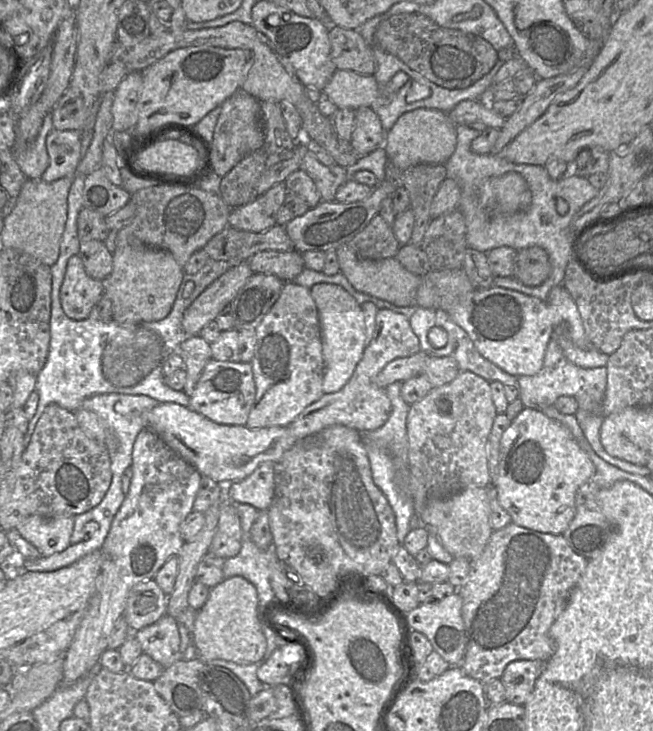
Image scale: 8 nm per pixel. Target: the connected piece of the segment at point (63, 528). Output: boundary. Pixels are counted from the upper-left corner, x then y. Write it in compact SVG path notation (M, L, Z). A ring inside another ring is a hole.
M29 516L22 520L16 530L40 552L41 556L51 556L71 545L74 516L43 517Z

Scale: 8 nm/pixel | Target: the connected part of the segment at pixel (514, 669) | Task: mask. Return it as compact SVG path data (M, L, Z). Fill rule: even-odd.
M516 660L508 664L500 678L505 688L505 702L523 706L545 667L546 661L542 660Z

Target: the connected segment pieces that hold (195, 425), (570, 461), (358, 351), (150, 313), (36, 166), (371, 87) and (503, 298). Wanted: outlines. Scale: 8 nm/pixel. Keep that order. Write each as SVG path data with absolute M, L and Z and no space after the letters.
M159 403L151 410L143 413L145 428L153 430L175 453L194 466L202 476L228 485L242 480L252 474L261 464L276 463L282 456L300 441L290 436L288 427L270 427L263 429L250 429L247 426L232 426L217 424L205 416L175 403Z
M524 408L519 415L512 420L511 425L503 433L499 443L499 459L497 466L497 479L492 484L494 496L497 498L500 506L511 516L512 523L518 526L534 530L541 533L562 534L569 526L570 522L575 516L576 504L575 494L578 488L590 480L595 473L595 467L588 456L588 454L578 445L572 434L560 422L551 419L542 412L532 409Z
M318 283L311 287L311 296L316 304L324 358L323 392L339 392L352 378L361 361L365 345L365 323L361 305L343 287Z
M127 244L117 245L112 256L113 270L103 282L104 295L112 302L113 320L130 324L164 319L172 309L184 275L173 255L160 248Z
M49 112L44 117L35 140L25 150L19 151L15 155L15 160L27 179L40 179L48 167L46 137L52 129L52 113Z
M337 69L322 92L338 109L355 111L363 106L371 108L381 94L394 95L407 80L408 76L399 72L385 86L380 87L373 76Z
M504 287L476 289L446 313L465 330L484 358L513 376L532 376L540 371L556 328L545 300Z

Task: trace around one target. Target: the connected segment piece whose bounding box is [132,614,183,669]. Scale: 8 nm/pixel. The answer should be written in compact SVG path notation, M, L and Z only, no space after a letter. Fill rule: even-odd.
M168 614L132 635L140 643L143 652L157 661L163 669L183 659L178 623Z

